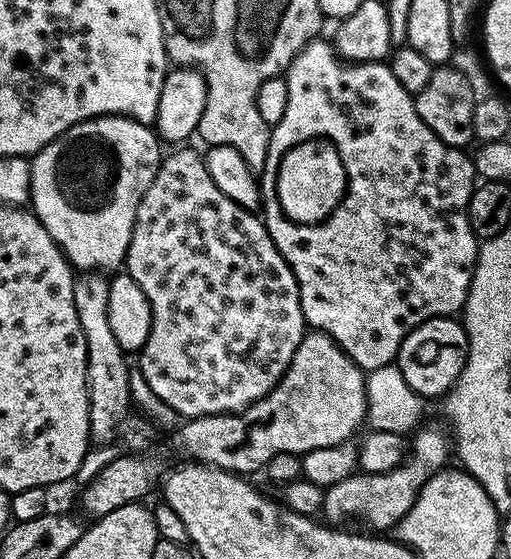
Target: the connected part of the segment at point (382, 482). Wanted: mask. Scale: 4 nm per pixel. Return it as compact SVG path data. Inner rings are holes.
M421 426L412 433L407 444L404 460L397 468L387 470L383 474L371 474L358 471L352 476L344 476L330 488L325 489L325 497L321 503L321 512L326 516L328 523L340 525L340 520L358 520L366 524L369 530L396 529L399 523L415 506L415 498L419 498L419 490L431 479L436 472L446 467L448 456L451 456L451 440L441 428L425 428Z

